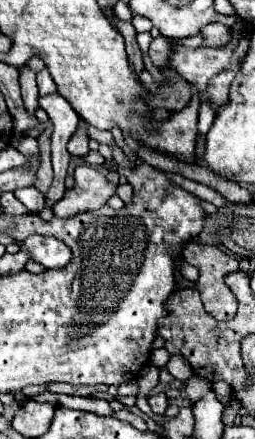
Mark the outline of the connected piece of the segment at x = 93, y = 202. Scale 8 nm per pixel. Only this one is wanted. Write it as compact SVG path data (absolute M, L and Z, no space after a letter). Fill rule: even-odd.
M79 165L75 169L75 187L67 189L63 199L53 205L53 213L57 217L71 217L83 211L99 209L115 193L117 185L111 183L101 171L91 165Z

